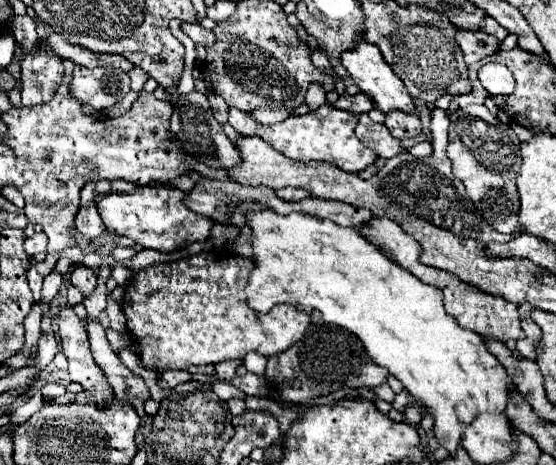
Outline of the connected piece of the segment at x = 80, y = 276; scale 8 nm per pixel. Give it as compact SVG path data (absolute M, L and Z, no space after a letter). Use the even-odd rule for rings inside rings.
M79 264L79 266L75 266L73 270L71 270L71 284L73 286L77 286L85 296L87 294L91 294L93 290L95 290L95 286L97 286L97 276L95 276L95 272L91 270L91 268L87 268L87 266L83 266L83 264Z

